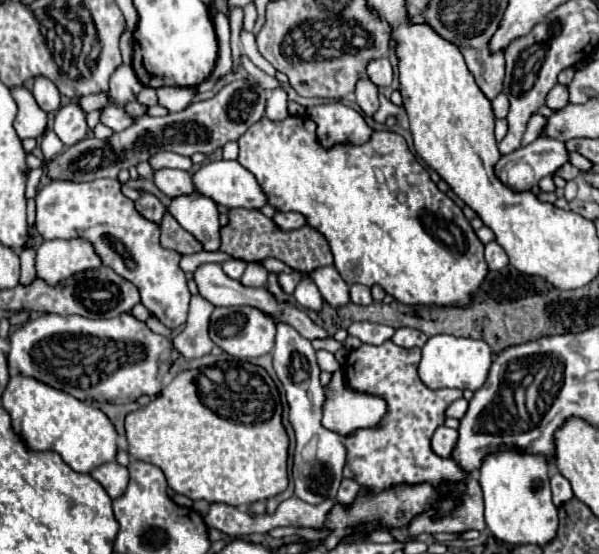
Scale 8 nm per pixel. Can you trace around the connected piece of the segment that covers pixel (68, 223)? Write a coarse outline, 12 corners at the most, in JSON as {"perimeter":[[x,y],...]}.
{"perimeter":[[118,179],[48,183],[42,239],[88,239],[166,327],[186,323],[180,255]]}

